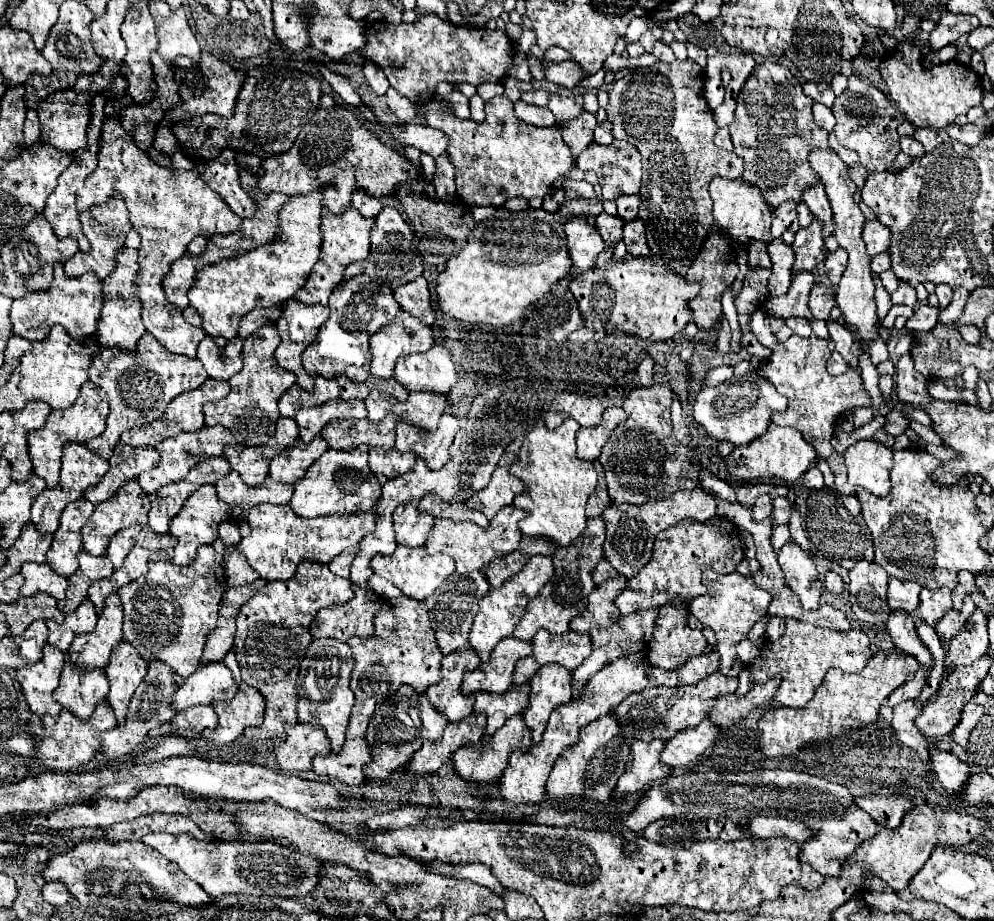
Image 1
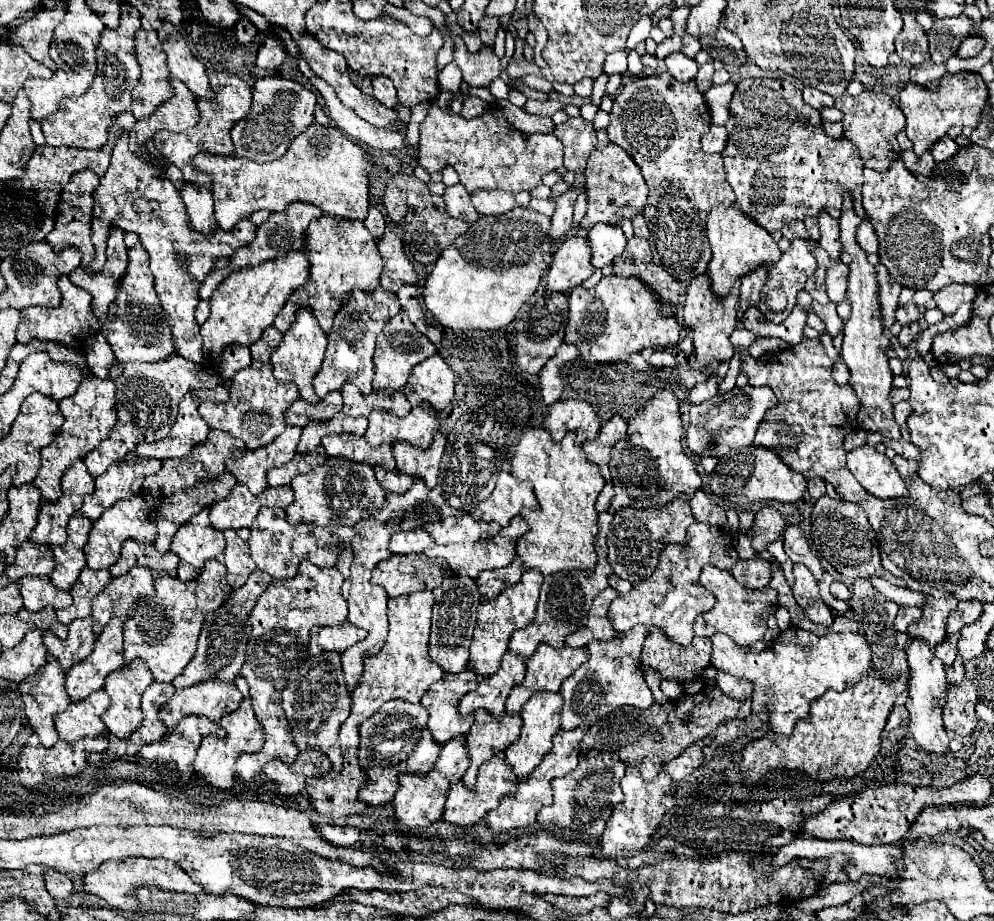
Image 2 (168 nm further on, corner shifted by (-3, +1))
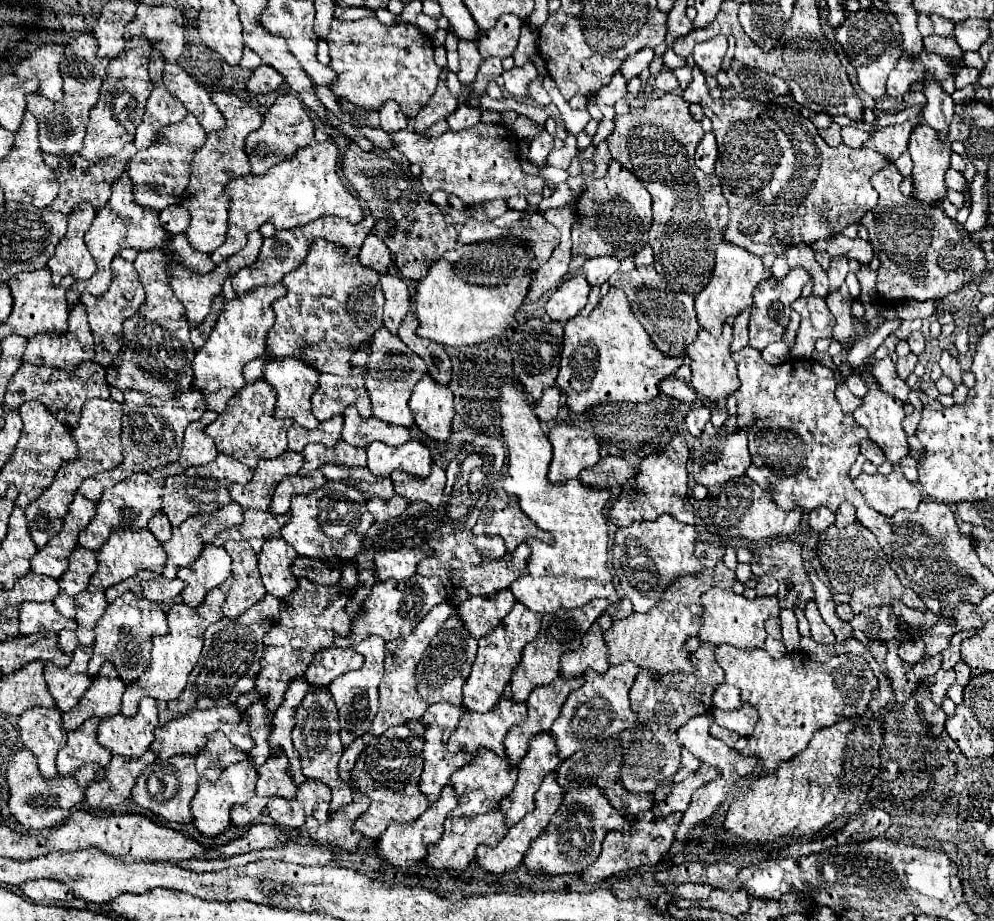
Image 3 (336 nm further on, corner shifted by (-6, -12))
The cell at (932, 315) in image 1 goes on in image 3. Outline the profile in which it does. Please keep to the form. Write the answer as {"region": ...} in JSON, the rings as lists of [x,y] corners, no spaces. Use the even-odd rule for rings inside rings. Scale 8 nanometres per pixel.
{"region":[[[913,351],[909,355],[905,355],[905,357],[899,357],[899,361],[897,361],[897,375],[905,381],[913,373],[915,363],[917,363],[917,355]]]}

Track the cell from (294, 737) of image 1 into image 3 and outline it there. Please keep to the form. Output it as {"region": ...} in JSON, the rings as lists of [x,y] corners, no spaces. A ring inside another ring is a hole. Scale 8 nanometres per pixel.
{"region":[[[303,781],[295,799],[285,797],[271,797],[267,803],[267,811],[275,825],[283,829],[297,829],[305,823],[305,817],[313,815],[319,823],[325,823],[329,817],[329,803],[331,803],[331,789],[321,781]]]}

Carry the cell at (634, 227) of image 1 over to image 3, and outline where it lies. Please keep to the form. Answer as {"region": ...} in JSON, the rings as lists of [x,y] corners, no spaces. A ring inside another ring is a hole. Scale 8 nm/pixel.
{"region":[[[653,265],[635,267],[635,271],[629,271],[629,273],[617,273],[617,275],[613,275],[609,279],[609,285],[619,287],[619,289],[623,289],[627,293],[635,317],[639,319],[639,323],[649,333],[655,347],[659,351],[663,351],[665,355],[683,355],[685,345],[695,341],[699,321],[695,317],[693,297],[689,293],[675,291],[673,287],[669,287],[663,281],[663,277],[653,269]]]}

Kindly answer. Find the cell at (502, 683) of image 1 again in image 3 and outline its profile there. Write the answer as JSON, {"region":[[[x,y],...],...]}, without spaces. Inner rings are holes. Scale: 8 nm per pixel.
{"region":[[[501,697],[499,705],[491,709],[491,713],[475,713],[469,711],[461,717],[455,733],[449,739],[449,749],[467,749],[475,753],[479,747],[491,749],[497,755],[505,755],[503,739],[511,725],[521,725],[527,717],[525,703],[519,705],[513,697]]]}

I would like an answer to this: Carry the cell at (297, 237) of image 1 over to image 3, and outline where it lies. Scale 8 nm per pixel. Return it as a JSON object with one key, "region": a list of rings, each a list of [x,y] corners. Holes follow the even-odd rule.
{"region":[[[279,281],[275,285],[251,289],[245,295],[225,301],[221,315],[217,319],[217,325],[213,327],[207,343],[197,351],[193,359],[193,373],[195,373],[193,383],[205,393],[207,409],[213,409],[219,413],[225,411],[227,401],[235,395],[235,391],[245,387],[243,367],[247,361],[265,355],[267,333],[275,319],[275,311],[271,309],[271,305],[279,297],[283,297],[283,293],[287,293],[287,287],[283,285],[283,281]]]}

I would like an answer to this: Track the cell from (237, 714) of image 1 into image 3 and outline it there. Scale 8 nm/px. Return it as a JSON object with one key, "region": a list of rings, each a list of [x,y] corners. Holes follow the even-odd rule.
{"region":[[[247,757],[245,761],[239,761],[235,765],[229,765],[227,769],[223,769],[223,775],[217,781],[207,781],[203,777],[203,781],[199,783],[199,789],[191,801],[191,813],[193,813],[193,823],[195,827],[209,837],[215,837],[219,833],[223,833],[229,825],[231,825],[231,817],[229,811],[235,803],[245,803],[253,797],[255,793],[255,783],[257,783],[257,771],[253,769],[251,757]]]}

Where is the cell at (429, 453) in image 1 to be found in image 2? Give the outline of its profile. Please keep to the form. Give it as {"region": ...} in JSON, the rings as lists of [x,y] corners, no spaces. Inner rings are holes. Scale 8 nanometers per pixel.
{"region":[[[440,432],[434,436],[434,442],[428,450],[412,448],[410,444],[394,444],[392,450],[396,458],[396,468],[416,480],[424,480],[428,488],[434,488],[444,444],[446,444],[446,438]]]}

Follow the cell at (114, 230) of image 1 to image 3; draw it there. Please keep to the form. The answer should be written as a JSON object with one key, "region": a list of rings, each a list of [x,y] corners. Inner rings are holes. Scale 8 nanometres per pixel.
{"region":[[[117,255],[113,259],[111,267],[113,267],[113,283],[107,289],[107,293],[103,293],[103,297],[83,293],[83,297],[81,297],[81,303],[85,305],[85,309],[89,313],[89,325],[91,325],[93,337],[95,337],[95,361],[101,363],[103,367],[107,367],[115,359],[115,355],[119,353],[119,349],[123,345],[123,339],[121,339],[123,321],[127,317],[131,317],[135,311],[139,311],[139,307],[145,301],[145,291],[139,283],[139,277],[135,273],[133,263],[129,263],[121,255]]]}

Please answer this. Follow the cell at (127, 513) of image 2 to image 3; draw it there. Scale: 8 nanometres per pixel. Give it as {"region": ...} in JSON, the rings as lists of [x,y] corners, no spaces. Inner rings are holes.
{"region":[[[139,529],[139,531],[115,531],[111,533],[111,537],[105,541],[105,545],[97,551],[97,571],[91,575],[91,581],[89,581],[89,591],[97,591],[97,589],[107,589],[115,583],[121,583],[123,579],[127,577],[135,577],[137,571],[141,569],[151,569],[151,571],[157,571],[161,573],[163,567],[165,567],[165,551],[163,551],[163,545],[155,539],[155,535],[149,531],[149,529]]]}

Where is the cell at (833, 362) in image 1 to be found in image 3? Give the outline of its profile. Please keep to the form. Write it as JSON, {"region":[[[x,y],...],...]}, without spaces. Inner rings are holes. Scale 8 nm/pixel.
{"region":[[[839,383],[839,385],[837,385],[835,397],[837,397],[837,401],[841,403],[841,407],[843,407],[845,413],[853,413],[853,411],[861,405],[861,399],[855,397],[855,395],[849,391],[849,387],[847,387],[845,383]]]}

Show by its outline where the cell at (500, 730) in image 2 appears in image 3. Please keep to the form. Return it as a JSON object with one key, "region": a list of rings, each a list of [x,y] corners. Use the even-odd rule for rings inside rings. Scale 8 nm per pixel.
{"region":[[[483,749],[483,753],[479,753],[479,757],[475,757],[475,761],[469,761],[467,765],[463,765],[463,769],[459,769],[457,773],[451,775],[451,785],[455,787],[457,795],[459,795],[459,805],[453,809],[453,817],[475,817],[479,813],[487,813],[491,809],[495,809],[499,805],[499,801],[503,797],[507,797],[515,785],[519,767],[517,765],[509,765],[507,755],[499,757],[495,753],[487,753],[487,749]]]}

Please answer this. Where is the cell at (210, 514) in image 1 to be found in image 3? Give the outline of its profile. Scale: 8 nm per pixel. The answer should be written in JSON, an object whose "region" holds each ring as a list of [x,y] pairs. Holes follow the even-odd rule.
{"region":[[[207,543],[199,559],[189,567],[179,569],[177,573],[177,577],[183,579],[187,585],[181,593],[183,603],[197,607],[199,603],[203,603],[207,591],[221,585],[229,575],[231,575],[231,557],[227,555],[227,551],[223,547]]]}

